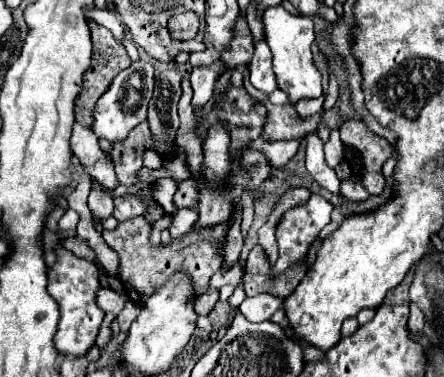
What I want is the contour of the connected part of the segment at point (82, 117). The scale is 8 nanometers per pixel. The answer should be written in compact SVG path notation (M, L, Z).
M90 20L90 32L92 32L92 68L88 68L88 76L84 78L84 92L80 100L76 100L76 122L90 128L92 126L92 110L112 80L130 66L130 58L126 54L126 48L116 42L112 32L94 20Z

